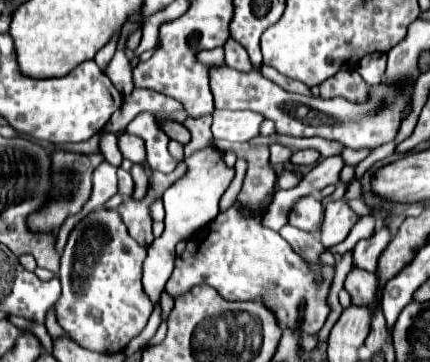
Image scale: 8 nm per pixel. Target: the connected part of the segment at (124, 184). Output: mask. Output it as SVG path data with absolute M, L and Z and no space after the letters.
M117 169L117 179L119 179L119 195L123 197L123 199L127 199L127 197L131 197L131 191L133 191L133 179L131 179L131 175L127 173L127 171L123 171L123 169Z

